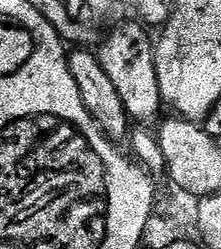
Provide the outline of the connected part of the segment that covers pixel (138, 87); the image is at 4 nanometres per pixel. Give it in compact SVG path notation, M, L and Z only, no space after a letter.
M114 24L108 30L104 40L100 42L97 58L103 71L107 71L108 77L111 78L111 84L116 87L119 96L123 98L123 107L127 107L130 122L141 127L149 127L154 124L153 120L156 122L162 116L160 113L161 109L163 110L159 75L155 67L157 50L154 38L152 36L149 38L150 30L144 24L133 24L137 25L115 26Z

